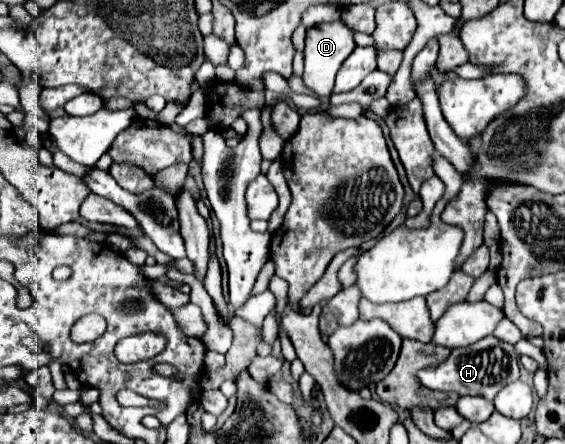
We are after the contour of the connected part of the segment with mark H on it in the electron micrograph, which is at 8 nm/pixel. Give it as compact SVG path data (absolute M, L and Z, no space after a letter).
M486 336L482 342L476 342L466 348L452 348L450 356L440 362L438 366L430 366L416 372L420 384L424 384L430 390L440 392L456 392L460 396L482 396L486 400L492 400L498 390L510 382L514 382L520 376L518 368L518 354L512 344L506 344L498 340L496 336Z

